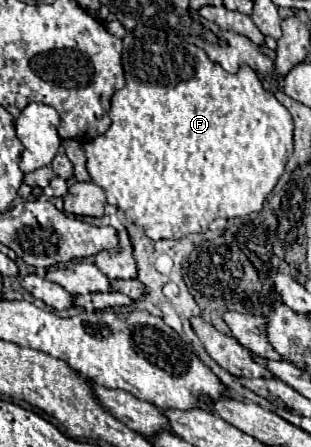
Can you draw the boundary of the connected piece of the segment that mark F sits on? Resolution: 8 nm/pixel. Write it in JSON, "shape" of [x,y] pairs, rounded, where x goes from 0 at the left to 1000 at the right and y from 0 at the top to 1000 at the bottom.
{"shape":[[[444,58],[437,67],[412,72],[392,94],[399,94],[392,148],[405,161],[405,192],[392,201],[373,201],[360,215],[360,242],[354,242],[360,282],[347,286],[341,300],[302,309],[296,318],[283,318],[270,327],[270,340],[283,353],[277,376],[296,394],[296,407],[309,407],[315,416],[334,421],[347,456],[367,456],[386,470],[399,470],[405,488],[418,497],[457,506],[489,537],[514,537],[514,532],[572,537],[572,532],[592,532],[598,523],[617,523],[617,519],[656,519],[669,510],[669,501],[695,488],[759,488],[759,483],[797,483],[810,474],[836,474],[855,438],[875,430],[875,421],[887,416],[887,407],[913,389],[920,362],[945,336],[945,318],[939,318],[945,282],[939,282],[932,251],[887,224],[881,210],[868,210],[849,197],[842,179],[830,174],[830,166],[810,152],[785,148],[759,166],[740,166],[707,143],[688,143],[650,107],[605,98],[579,85],[547,85],[521,67]]]}

